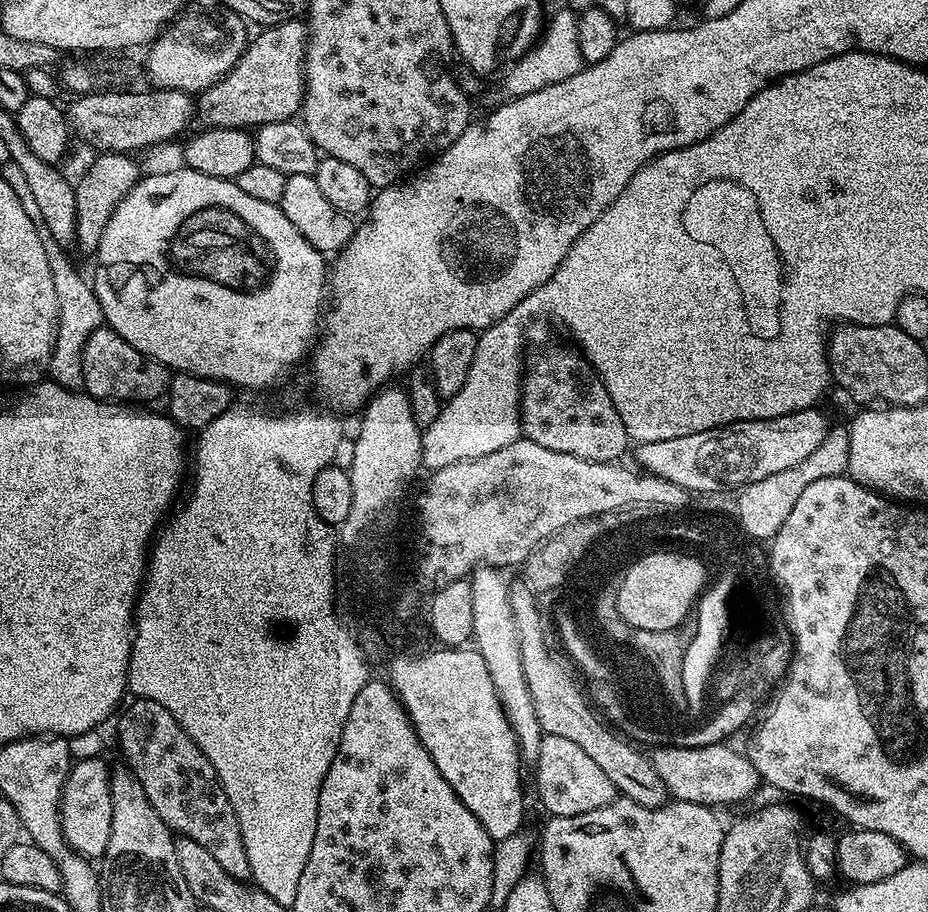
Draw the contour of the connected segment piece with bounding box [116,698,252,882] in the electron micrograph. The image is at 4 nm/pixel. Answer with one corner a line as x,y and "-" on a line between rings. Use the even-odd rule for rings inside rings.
136,698
128,709
119,713
120,725
116,736
120,739
123,763
142,782
150,806
158,810
158,818
166,822
176,836
194,838
234,878
251,881
250,858
246,858
246,842
242,842
242,826
238,826
238,814
222,790
222,782
210,766
206,754
198,750
194,738
182,730
182,726
158,702
-
124,712
124,713
123,713

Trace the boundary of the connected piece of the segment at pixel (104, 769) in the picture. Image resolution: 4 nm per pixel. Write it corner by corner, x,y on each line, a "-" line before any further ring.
94,754
85,760
76,760
69,767
68,777
60,799
62,834
72,851
96,862
103,857
106,842
110,842
110,764

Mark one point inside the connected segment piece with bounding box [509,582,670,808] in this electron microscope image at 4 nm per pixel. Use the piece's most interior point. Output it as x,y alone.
564,710

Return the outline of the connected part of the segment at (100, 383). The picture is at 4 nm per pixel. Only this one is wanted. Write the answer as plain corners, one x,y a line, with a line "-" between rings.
101,326
86,338
86,346
82,350
82,366
79,375
84,376
83,391
95,400
107,400
109,402
140,402
136,400
156,400
165,395
168,391
168,381
170,379
169,369
157,362
143,356
126,338
122,338
113,328

